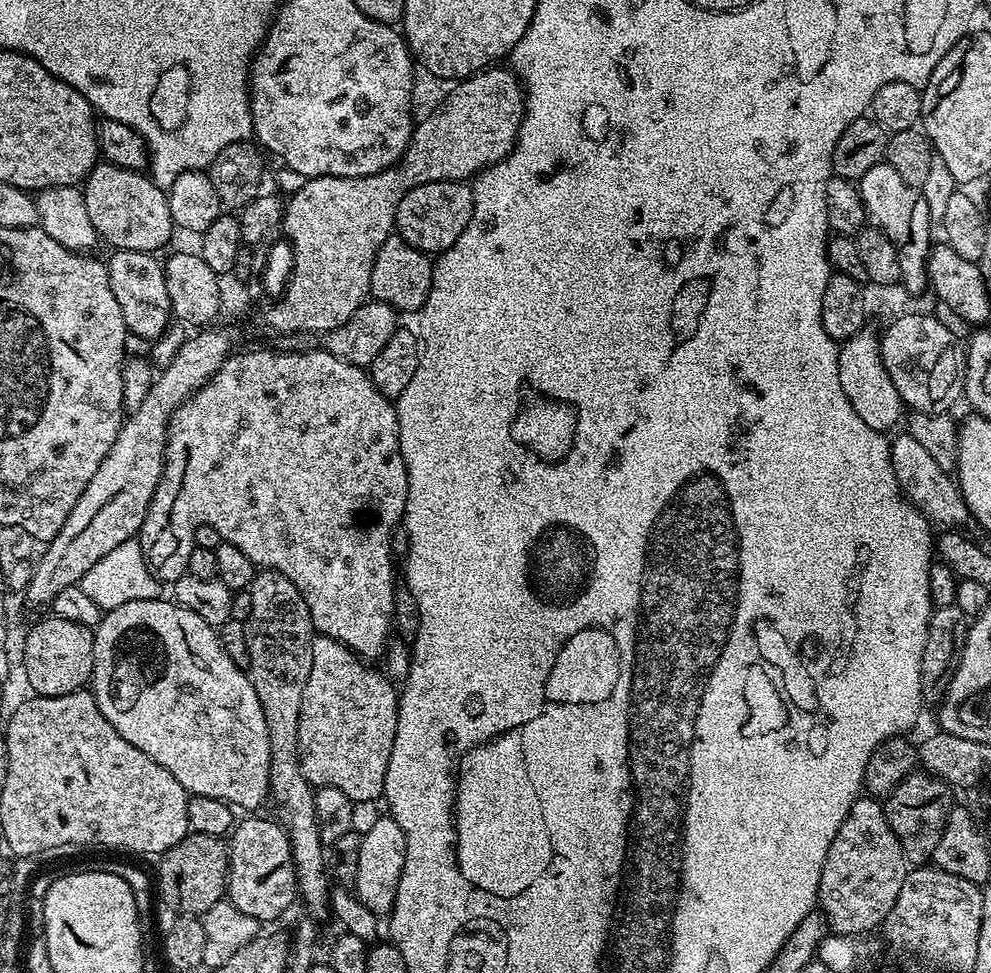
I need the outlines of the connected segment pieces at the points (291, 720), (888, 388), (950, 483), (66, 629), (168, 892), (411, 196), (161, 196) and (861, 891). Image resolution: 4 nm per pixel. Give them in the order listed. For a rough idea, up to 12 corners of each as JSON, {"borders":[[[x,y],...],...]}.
{"borders":[[[257,571],[248,667],[270,738],[269,795],[299,899],[330,912],[298,718],[314,629],[304,596]],[[865,330],[839,345],[838,382],[870,430],[891,433],[906,405]],[[907,434],[891,441],[900,493],[946,528],[971,512],[953,477]],[[45,615],[26,634],[38,696],[91,681],[94,632]],[[192,832],[159,860],[158,896],[199,917],[225,899],[228,846]],[[458,180],[414,186],[395,231],[425,254],[446,251],[472,217]],[[97,163],[83,181],[97,237],[159,253],[174,225],[151,175]],[[867,794],[820,871],[838,936],[883,925],[910,865]]]}

